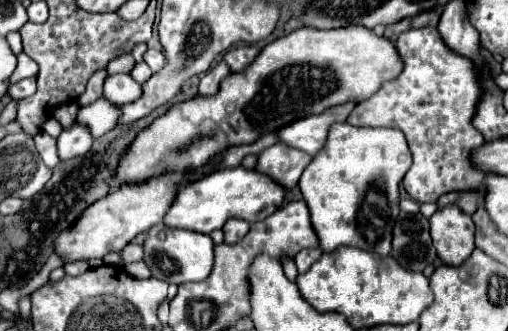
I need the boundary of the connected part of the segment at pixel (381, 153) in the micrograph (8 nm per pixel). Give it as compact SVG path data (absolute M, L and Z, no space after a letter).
M332 124L324 148L300 178L302 196L312 212L320 248L330 252L342 244L388 256L392 226L400 212L400 182L412 164L402 130Z

